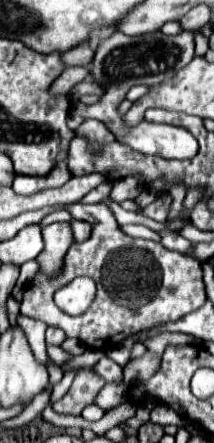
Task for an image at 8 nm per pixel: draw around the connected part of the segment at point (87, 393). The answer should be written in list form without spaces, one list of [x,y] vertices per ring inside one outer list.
[[[83,368],[69,392],[61,400],[53,402],[53,410],[61,414],[81,414],[87,404],[93,404],[99,390],[101,388],[97,388],[97,376],[91,370]]]

